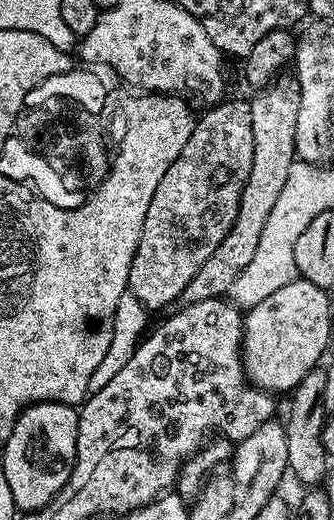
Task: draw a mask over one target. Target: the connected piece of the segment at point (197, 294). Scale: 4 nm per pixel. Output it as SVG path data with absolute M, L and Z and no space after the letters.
M281 74L271 84L264 85L250 100L250 130L254 130L254 162L250 162L250 178L242 186L242 198L238 202L238 214L234 226L222 238L220 245L206 258L206 262L190 278L179 298L181 305L214 300L227 293L228 287L246 268L254 250L258 248L258 238L262 236L262 226L270 216L270 209L278 198L279 191L290 175L290 166L298 159L295 150L295 126L298 123L299 82L295 75Z

